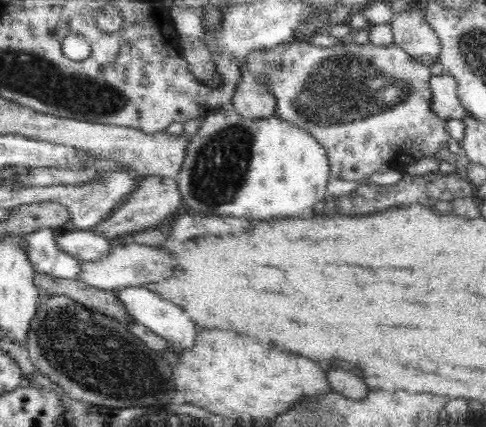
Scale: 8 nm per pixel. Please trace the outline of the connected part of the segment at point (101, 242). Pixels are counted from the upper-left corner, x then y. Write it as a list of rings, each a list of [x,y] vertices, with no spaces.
[[[89,230],[56,233],[55,241],[60,250],[80,261],[95,261],[104,258],[112,248],[110,239]]]

